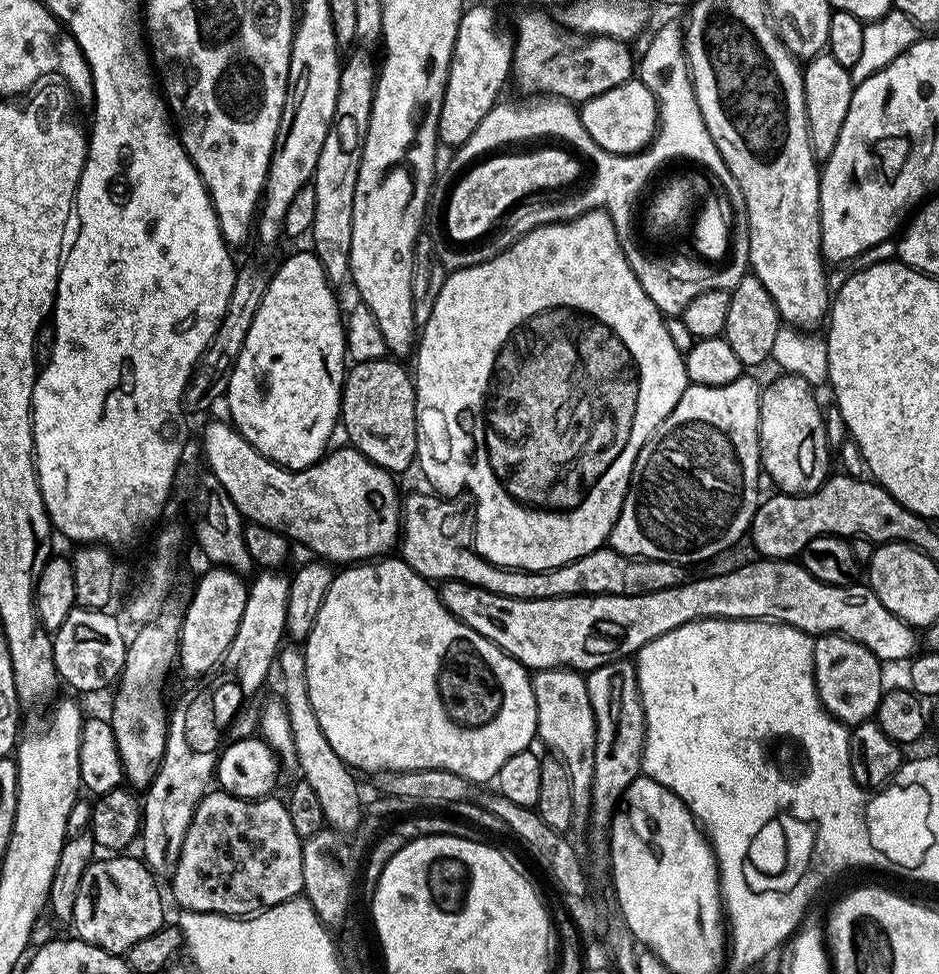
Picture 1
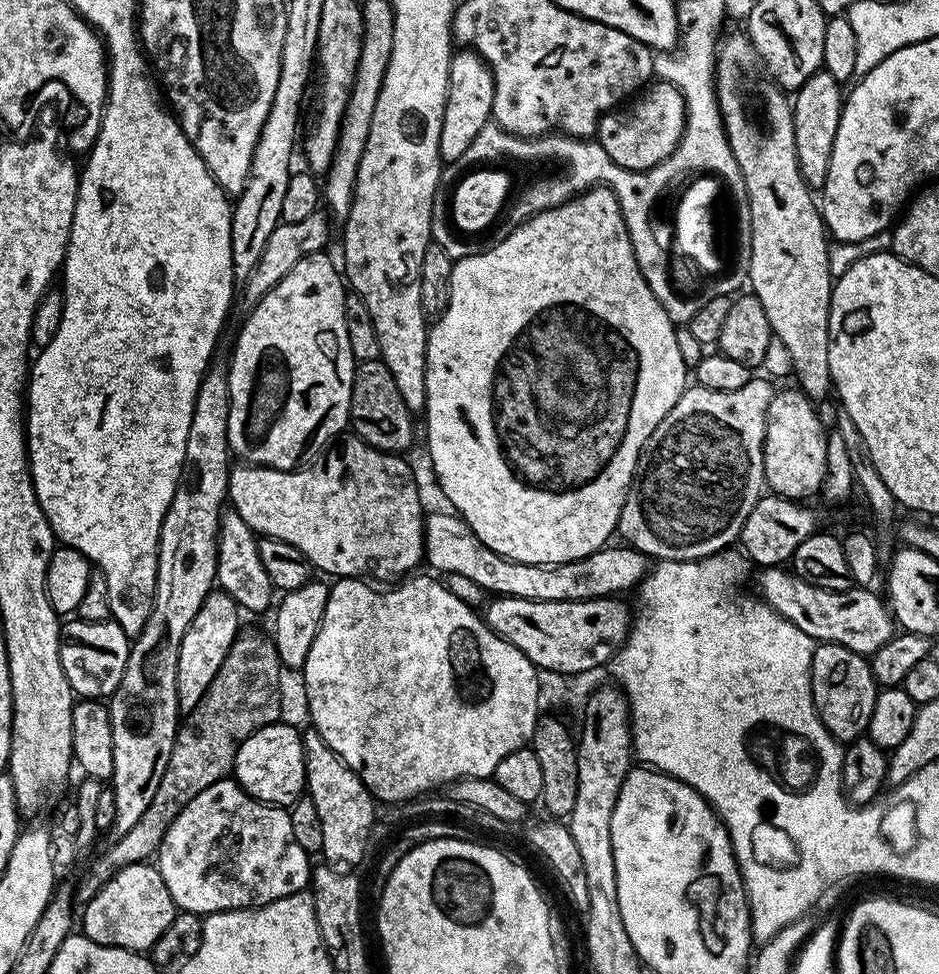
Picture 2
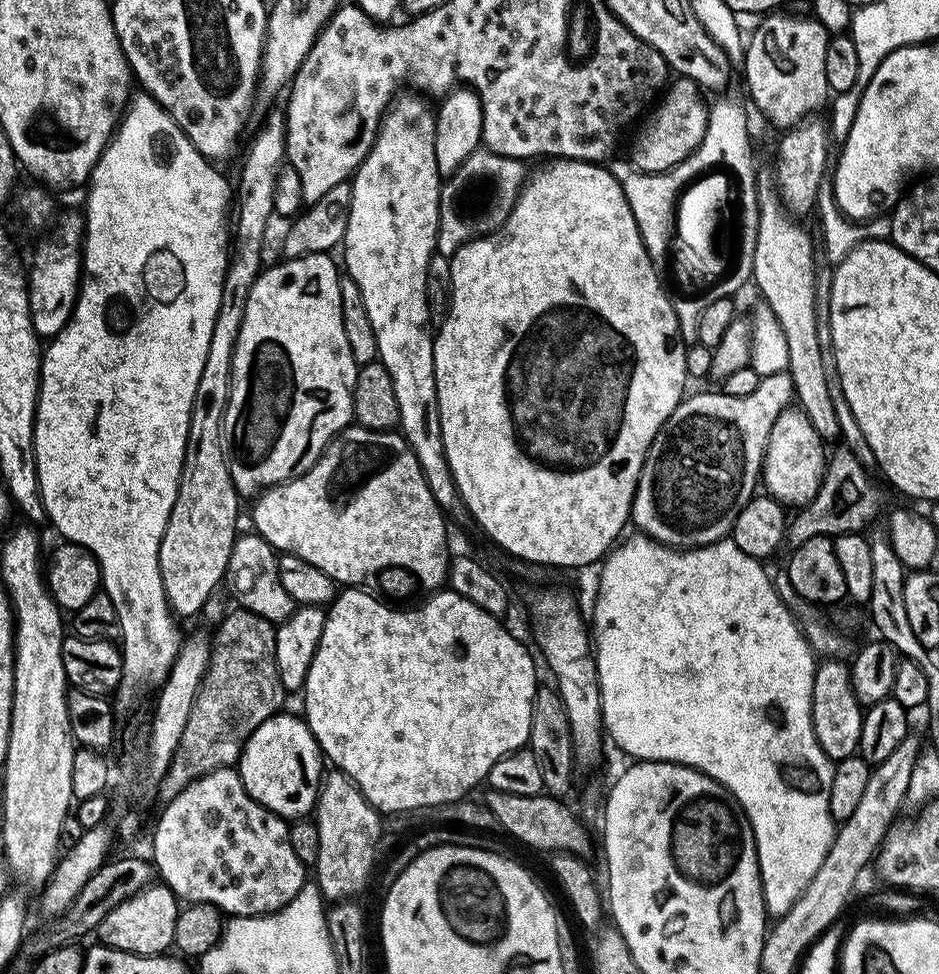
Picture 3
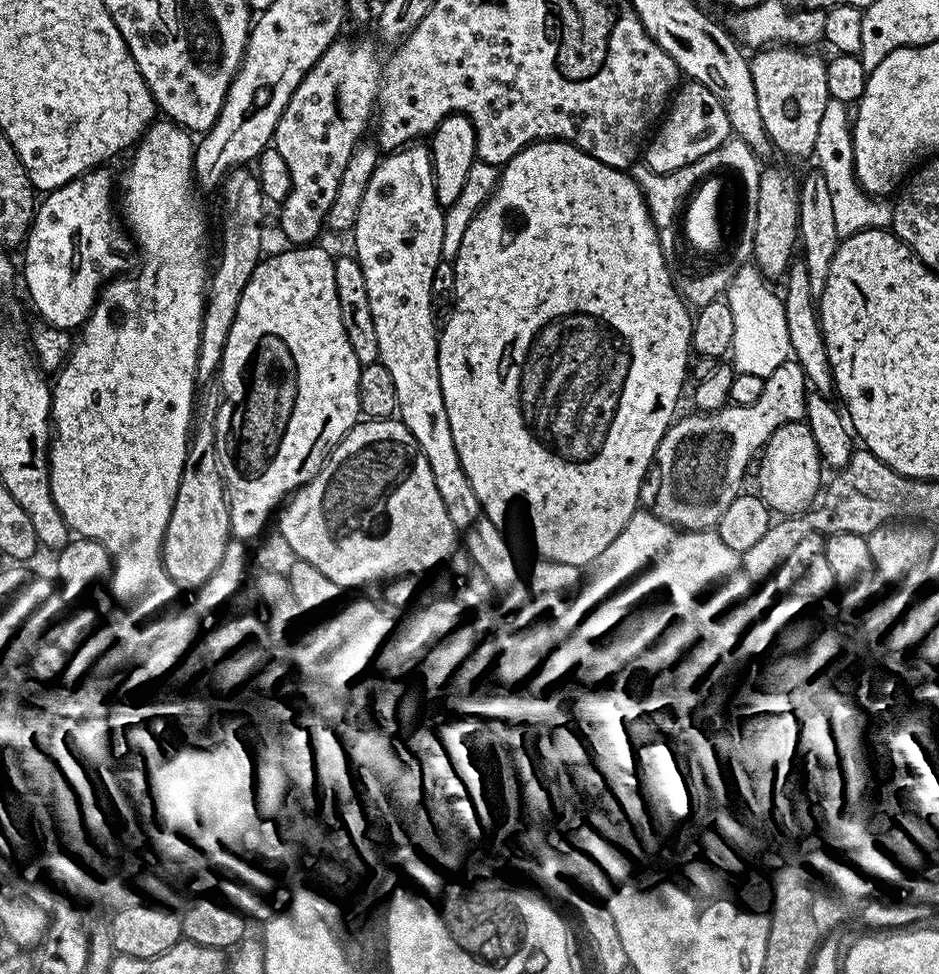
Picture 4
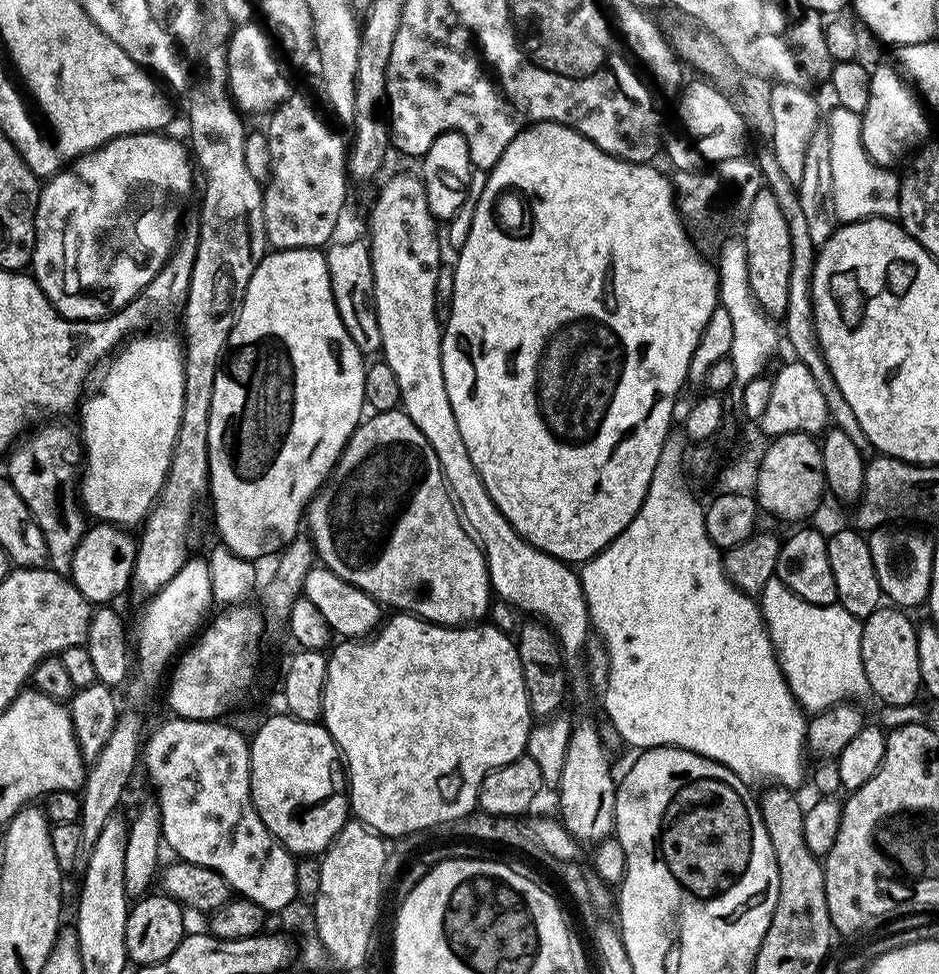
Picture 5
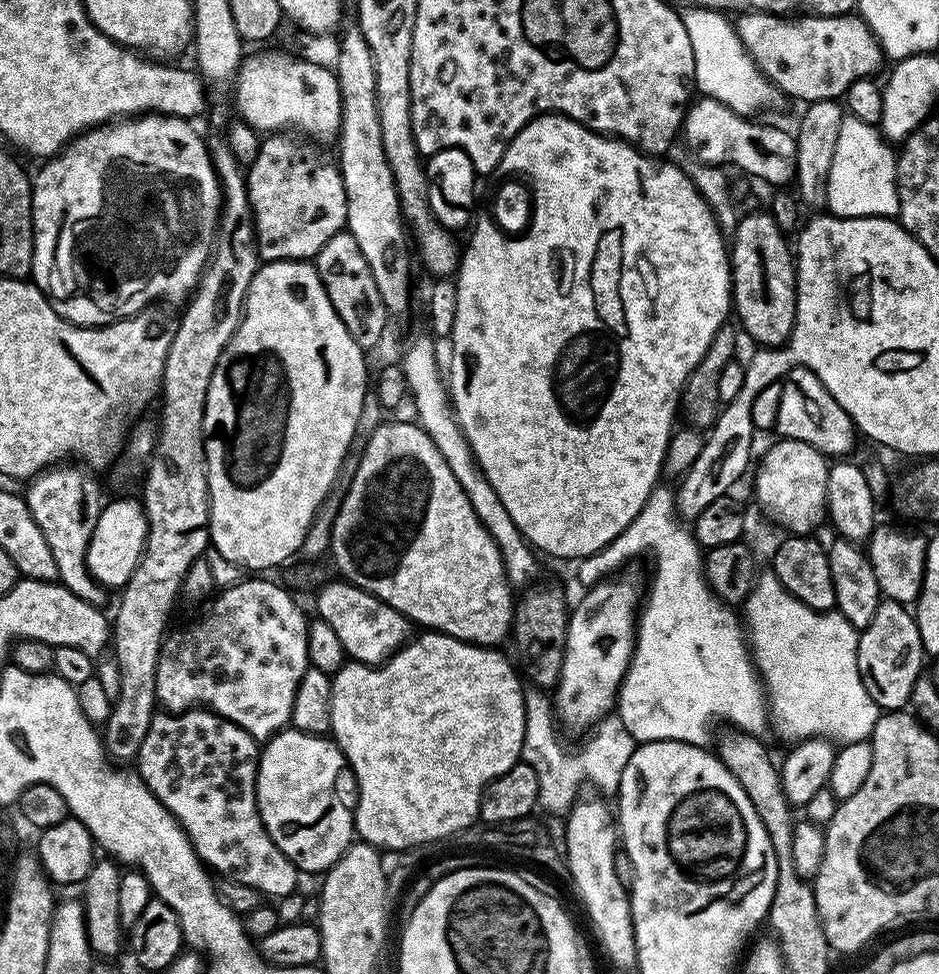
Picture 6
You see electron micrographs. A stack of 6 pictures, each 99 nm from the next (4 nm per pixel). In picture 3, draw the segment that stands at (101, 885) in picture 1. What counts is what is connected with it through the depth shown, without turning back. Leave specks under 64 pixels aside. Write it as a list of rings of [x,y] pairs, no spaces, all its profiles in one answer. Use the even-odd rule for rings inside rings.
[[[153,882],[132,898],[126,898],[96,927],[99,943],[107,948],[122,950],[139,956],[162,956],[174,945],[174,922],[178,922],[181,901],[163,882]]]

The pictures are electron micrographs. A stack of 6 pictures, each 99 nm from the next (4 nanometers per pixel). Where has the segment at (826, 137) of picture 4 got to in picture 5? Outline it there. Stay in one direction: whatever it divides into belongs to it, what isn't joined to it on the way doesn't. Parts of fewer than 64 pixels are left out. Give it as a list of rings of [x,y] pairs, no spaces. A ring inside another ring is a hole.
[[[833,107],[826,127],[830,134],[830,167],[834,173],[832,201],[837,221],[851,222],[861,218],[882,216],[896,218],[900,214],[900,176],[885,165],[876,164],[866,154],[862,142],[862,116],[854,110]]]

